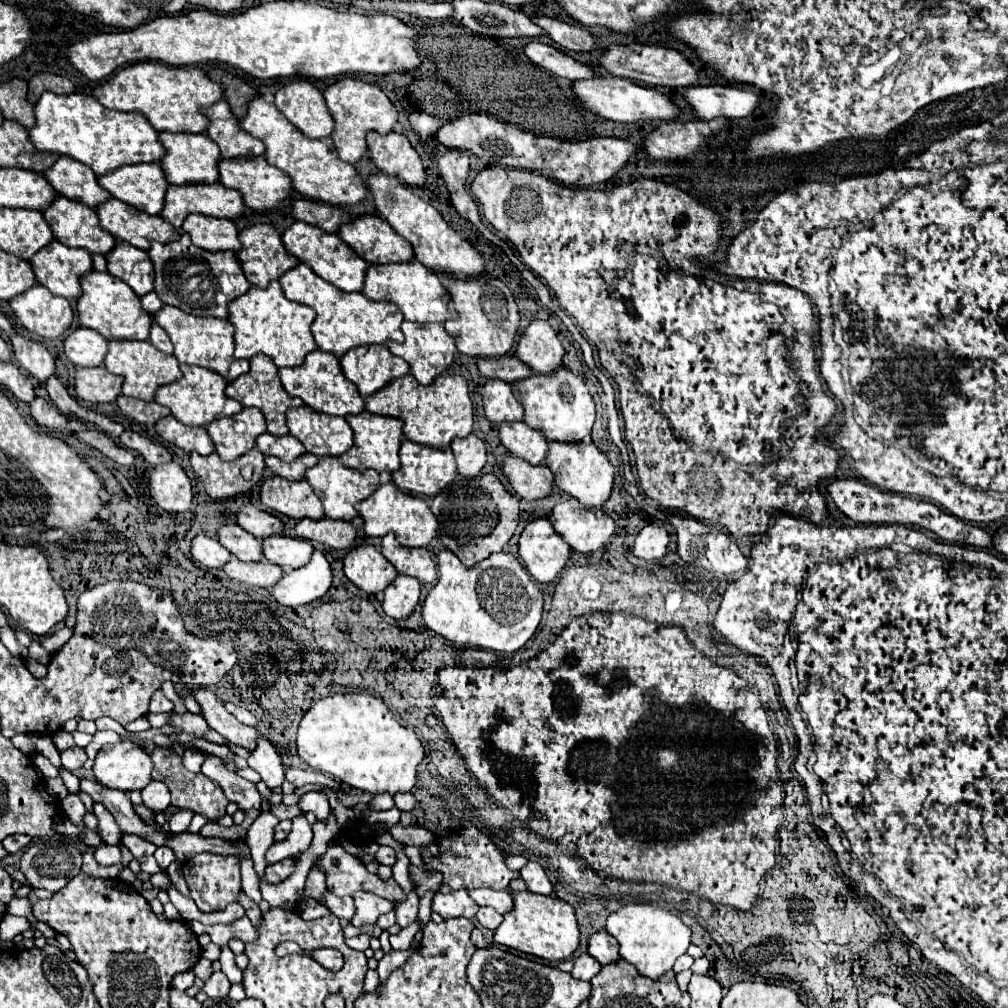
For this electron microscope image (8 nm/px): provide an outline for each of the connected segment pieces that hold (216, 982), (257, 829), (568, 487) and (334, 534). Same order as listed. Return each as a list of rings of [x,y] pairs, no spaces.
[[[222,971],[212,973],[210,979],[204,983],[202,991],[204,991],[208,997],[214,997],[214,999],[216,999],[216,997],[226,997],[228,991],[230,991],[230,981],[228,981],[228,977],[226,977]]]
[[[262,811],[260,817],[256,817],[256,823],[250,825],[246,841],[252,849],[252,855],[262,855],[262,877],[266,869],[266,849],[274,843],[274,827],[278,819],[270,815],[270,811]]]
[[[550,441],[550,449],[546,455],[546,465],[554,473],[556,485],[568,495],[576,497],[586,507],[602,507],[602,503],[610,497],[614,483],[614,467],[606,459],[606,455],[594,443],[558,443]]]
[[[322,517],[320,521],[300,519],[296,525],[296,535],[306,541],[318,541],[334,549],[348,549],[356,539],[356,529],[350,521],[332,521]]]

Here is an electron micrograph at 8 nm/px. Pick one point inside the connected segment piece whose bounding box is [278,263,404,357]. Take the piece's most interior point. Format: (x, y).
(343, 321)

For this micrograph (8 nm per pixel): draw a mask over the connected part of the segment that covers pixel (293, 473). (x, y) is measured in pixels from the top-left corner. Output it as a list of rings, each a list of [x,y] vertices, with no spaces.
[[[304,453],[292,463],[280,461],[278,457],[266,457],[264,463],[266,463],[268,469],[274,471],[274,475],[280,475],[280,477],[284,477],[288,481],[298,481],[298,479],[304,479],[304,471],[308,467],[314,467],[318,463],[318,457],[310,455],[310,453]]]

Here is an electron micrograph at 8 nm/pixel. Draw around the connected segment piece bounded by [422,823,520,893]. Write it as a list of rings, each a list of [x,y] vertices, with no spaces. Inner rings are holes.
[[[466,823],[458,833],[450,835],[450,837],[444,837],[440,841],[440,845],[442,845],[442,853],[438,857],[426,855],[426,853],[422,853],[422,857],[424,857],[426,865],[428,865],[428,869],[442,871],[442,875],[444,875],[444,881],[440,885],[442,893],[450,893],[450,891],[456,891],[460,887],[466,889],[466,891],[476,889],[476,887],[508,889],[510,879],[520,875],[518,871],[510,871],[504,865],[504,855],[494,847],[494,843],[484,833],[480,833],[470,823]]]

